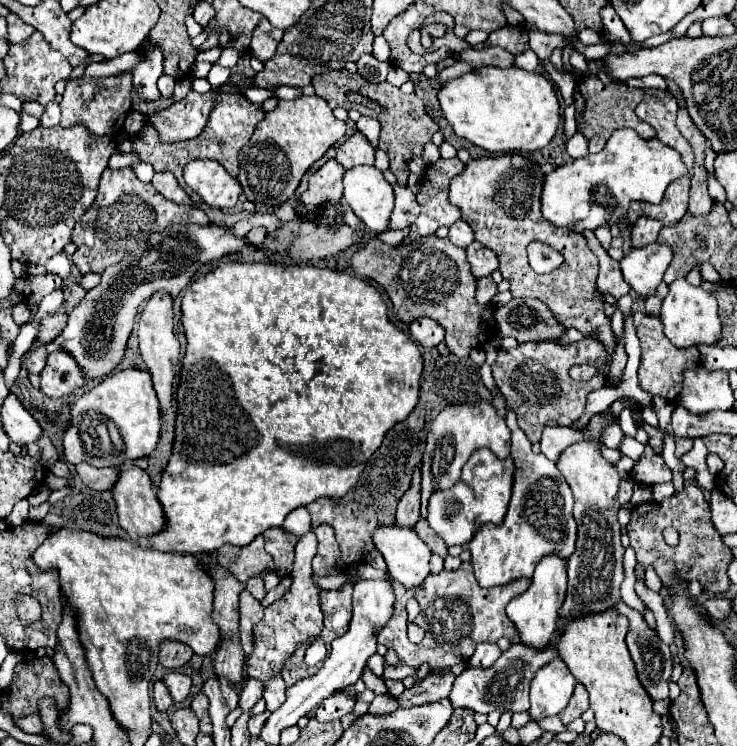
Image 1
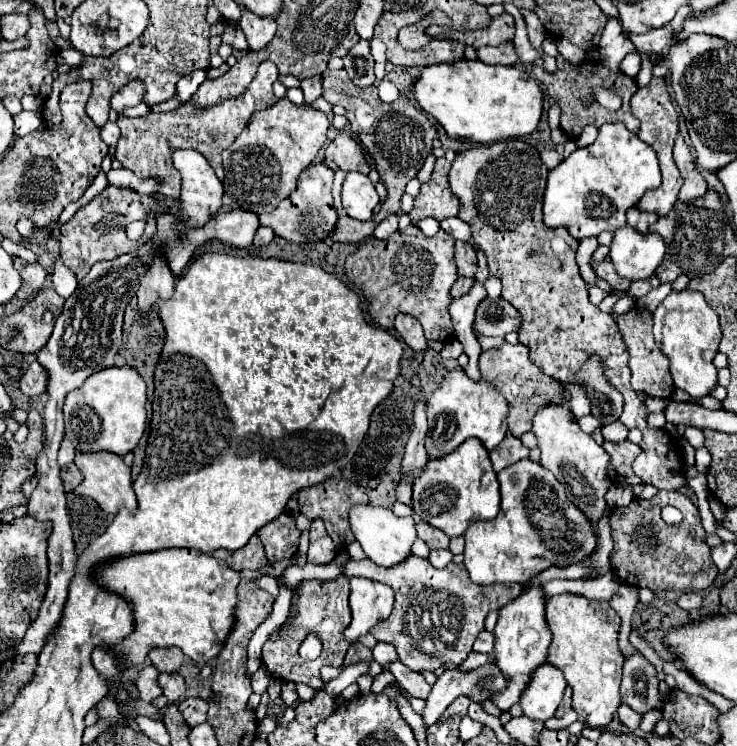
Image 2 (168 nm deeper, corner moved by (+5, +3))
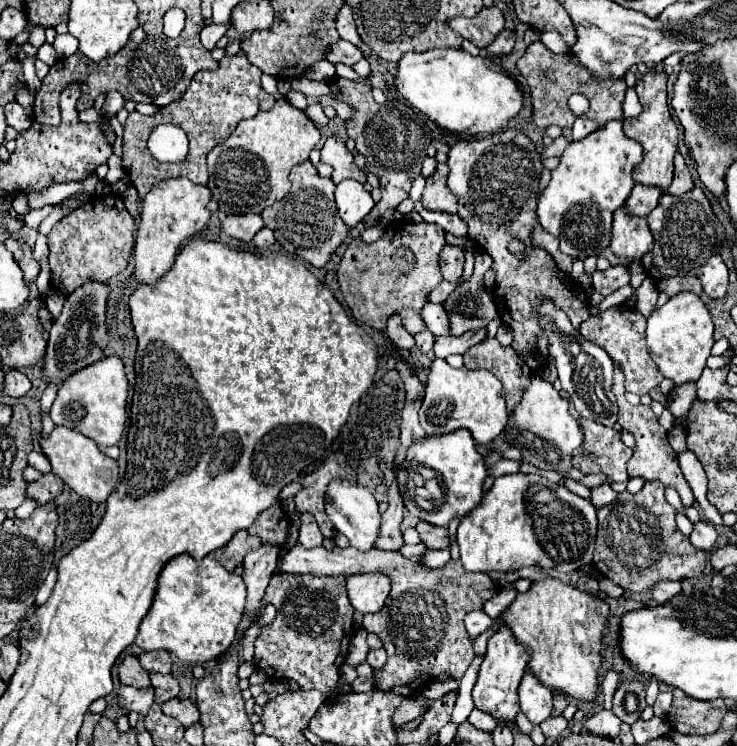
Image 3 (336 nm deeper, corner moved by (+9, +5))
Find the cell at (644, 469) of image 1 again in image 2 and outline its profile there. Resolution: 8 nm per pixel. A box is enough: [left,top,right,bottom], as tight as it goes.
[604,441,642,485]

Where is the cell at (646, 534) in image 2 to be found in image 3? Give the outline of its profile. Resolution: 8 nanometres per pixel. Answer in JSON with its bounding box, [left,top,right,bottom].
[594,481,706,591]

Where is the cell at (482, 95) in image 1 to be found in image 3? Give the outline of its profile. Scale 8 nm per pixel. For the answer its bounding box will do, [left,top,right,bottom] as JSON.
[394,49,522,133]

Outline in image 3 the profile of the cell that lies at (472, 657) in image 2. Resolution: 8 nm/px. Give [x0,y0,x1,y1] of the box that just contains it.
[474,579,608,701]

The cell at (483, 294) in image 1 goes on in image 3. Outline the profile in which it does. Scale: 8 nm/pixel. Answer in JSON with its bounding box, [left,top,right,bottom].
[428,281,456,303]

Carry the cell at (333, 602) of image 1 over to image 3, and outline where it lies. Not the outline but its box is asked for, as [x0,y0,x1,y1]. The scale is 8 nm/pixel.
[254,573,354,695]

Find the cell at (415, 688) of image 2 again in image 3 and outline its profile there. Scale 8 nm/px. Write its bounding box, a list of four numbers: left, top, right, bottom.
[366,649,386,669]

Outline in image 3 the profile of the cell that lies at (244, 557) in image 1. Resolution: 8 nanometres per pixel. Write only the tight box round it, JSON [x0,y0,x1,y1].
[214,531,262,571]

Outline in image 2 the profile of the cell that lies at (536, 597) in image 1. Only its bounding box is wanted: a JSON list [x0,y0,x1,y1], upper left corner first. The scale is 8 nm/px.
[492,585,552,711]

